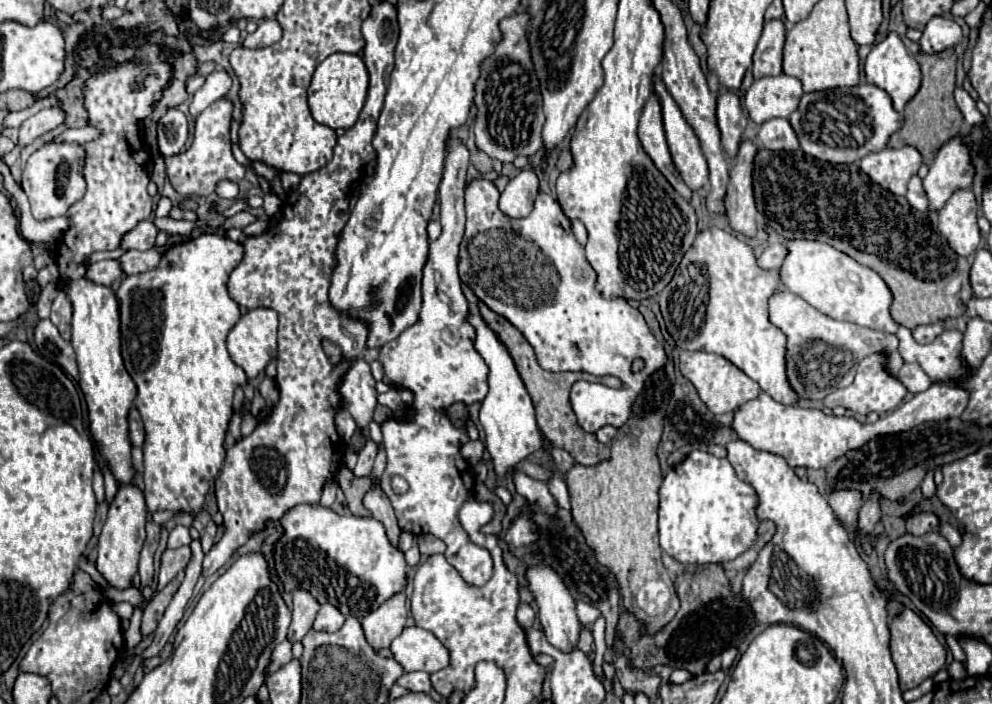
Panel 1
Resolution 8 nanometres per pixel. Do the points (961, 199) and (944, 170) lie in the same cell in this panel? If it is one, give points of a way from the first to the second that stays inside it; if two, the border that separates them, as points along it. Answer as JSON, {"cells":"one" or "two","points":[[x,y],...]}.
{"cells":"two","points":[[938,211],[940,211],[940,208],[944,206],[944,204],[948,201],[948,198],[950,198],[950,196],[957,189],[971,188]]}

